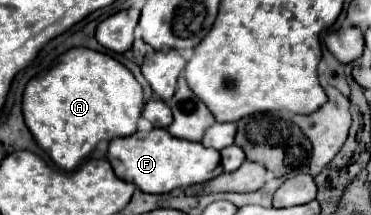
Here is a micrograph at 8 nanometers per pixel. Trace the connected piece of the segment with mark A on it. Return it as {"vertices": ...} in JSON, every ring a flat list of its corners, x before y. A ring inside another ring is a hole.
{"vertices":[[72,48,56,64,34,76,22,100,26,126,50,160,72,172,96,148,100,140,130,136,138,130,144,96,134,74,108,54,90,48]]}

